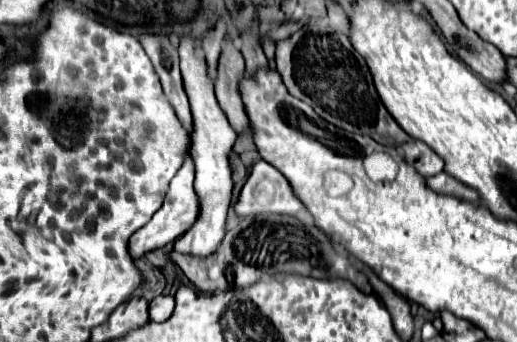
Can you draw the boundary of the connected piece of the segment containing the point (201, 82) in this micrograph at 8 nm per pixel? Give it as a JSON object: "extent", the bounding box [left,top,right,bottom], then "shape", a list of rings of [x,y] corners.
{"extent":[173,37,237,259],"shape":[[[191,37],[181,39],[179,57],[181,57],[183,85],[185,85],[185,91],[187,91],[187,97],[191,103],[191,113],[193,113],[191,155],[195,161],[195,191],[199,193],[199,201],[203,201],[203,213],[199,215],[199,221],[195,221],[195,225],[173,243],[173,249],[177,253],[187,253],[187,255],[205,259],[211,253],[215,253],[215,249],[219,247],[219,241],[223,241],[223,235],[225,235],[225,217],[227,217],[227,209],[231,205],[231,191],[233,191],[229,153],[231,153],[231,147],[233,147],[237,135],[217,105],[215,93],[213,93],[213,83],[207,77],[205,59],[195,55],[195,43]]]}

